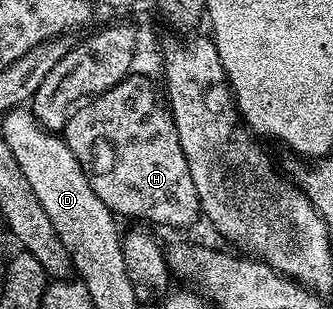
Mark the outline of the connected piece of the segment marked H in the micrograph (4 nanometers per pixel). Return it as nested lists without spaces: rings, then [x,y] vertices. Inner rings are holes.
[[[132,73],[115,87],[76,106],[61,134],[73,157],[77,157],[89,185],[93,185],[93,193],[97,193],[116,216],[128,215],[131,221],[160,223],[163,227],[187,227],[195,218],[200,218],[197,185],[193,185],[189,161],[185,161],[168,104],[145,76]]]

